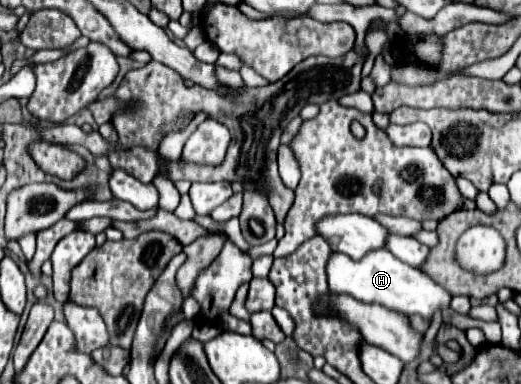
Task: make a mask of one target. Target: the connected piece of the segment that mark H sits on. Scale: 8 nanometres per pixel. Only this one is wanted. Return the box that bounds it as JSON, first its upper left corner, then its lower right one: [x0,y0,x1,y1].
[327,250,451,318]

